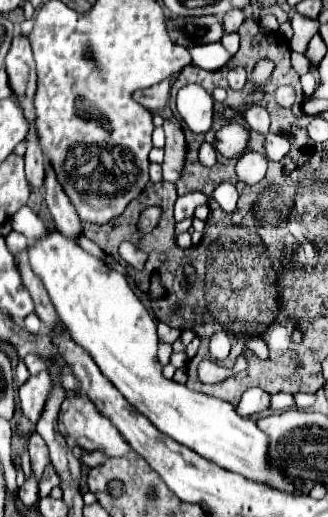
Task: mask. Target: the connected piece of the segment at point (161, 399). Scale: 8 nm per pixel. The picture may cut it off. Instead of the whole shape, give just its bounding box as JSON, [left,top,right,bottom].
[30,232,298,494]

